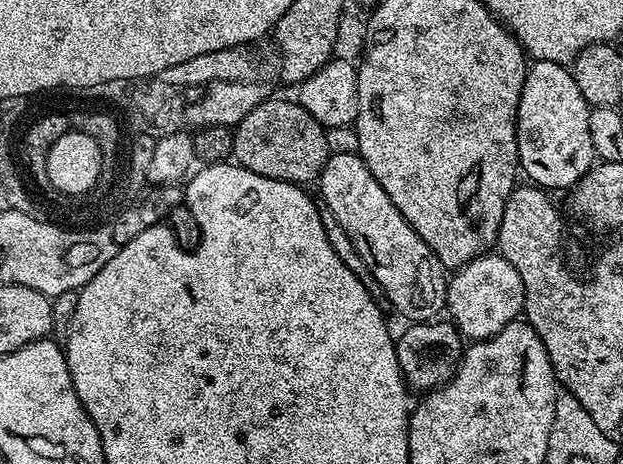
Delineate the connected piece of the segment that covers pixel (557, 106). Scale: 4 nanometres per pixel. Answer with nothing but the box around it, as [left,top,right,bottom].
[515,60,596,190]

